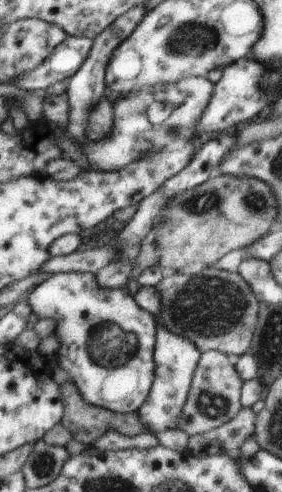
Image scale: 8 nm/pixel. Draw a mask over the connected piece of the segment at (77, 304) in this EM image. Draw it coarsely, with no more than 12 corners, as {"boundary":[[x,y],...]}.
{"boundary":[[59,273],[28,302],[88,402],[139,412],[159,320],[127,287]]}

